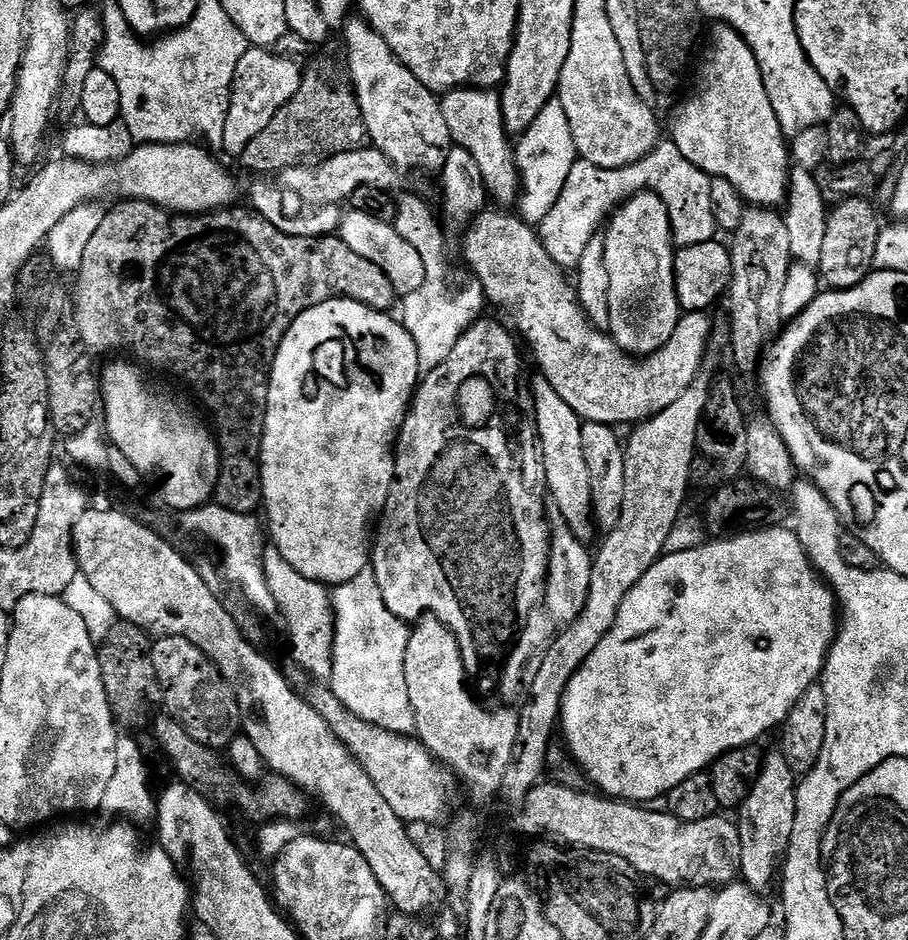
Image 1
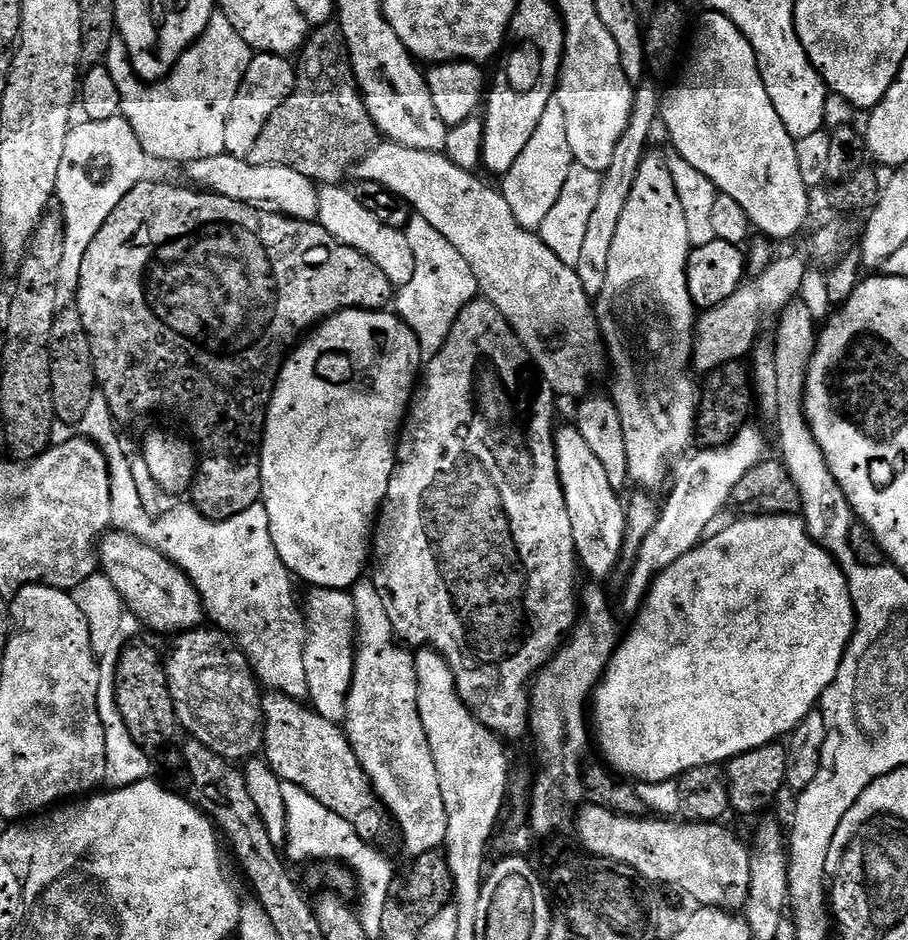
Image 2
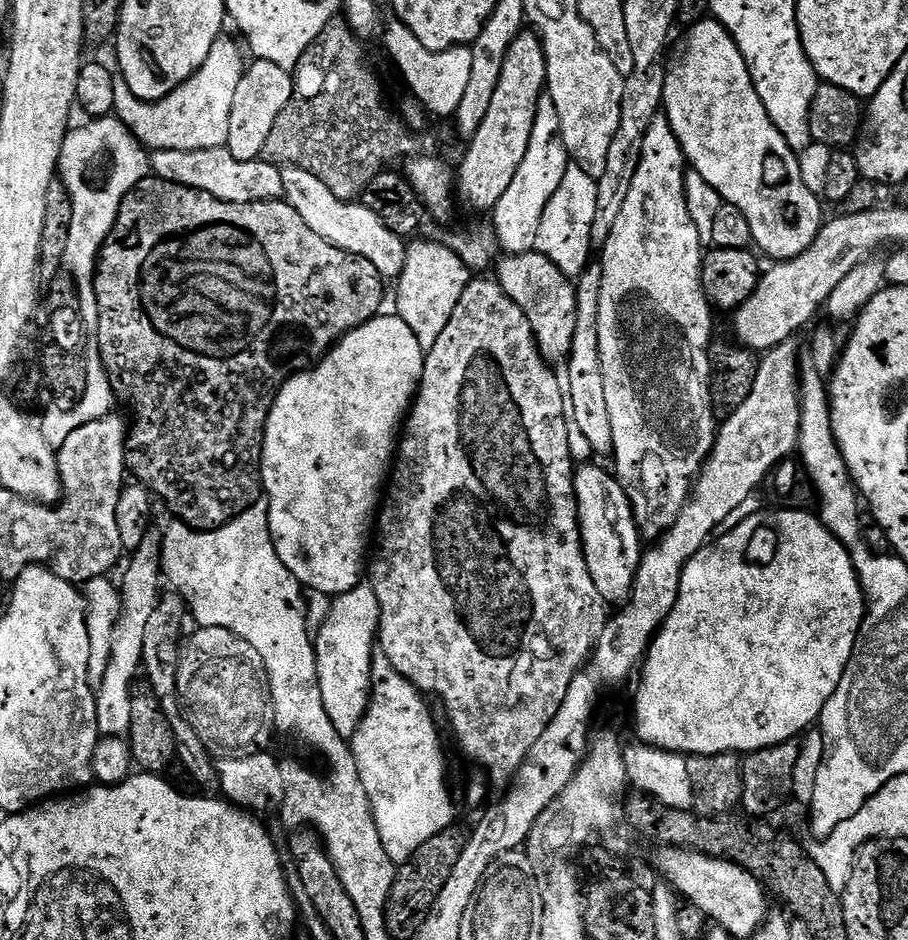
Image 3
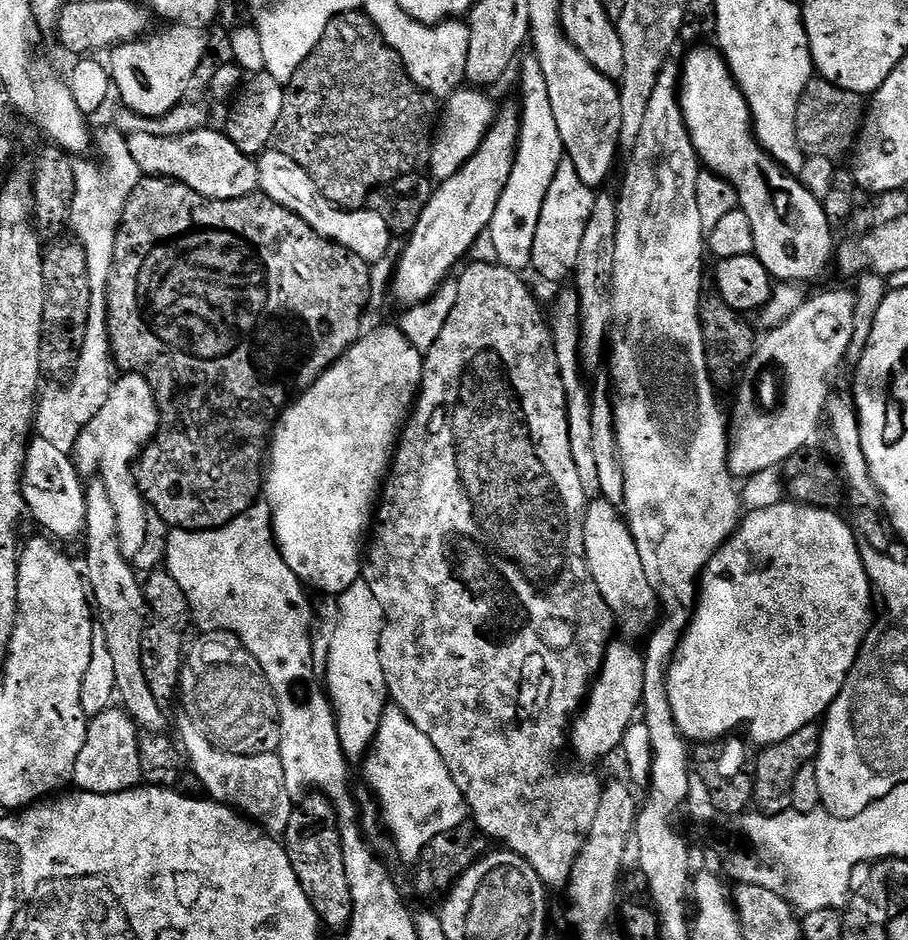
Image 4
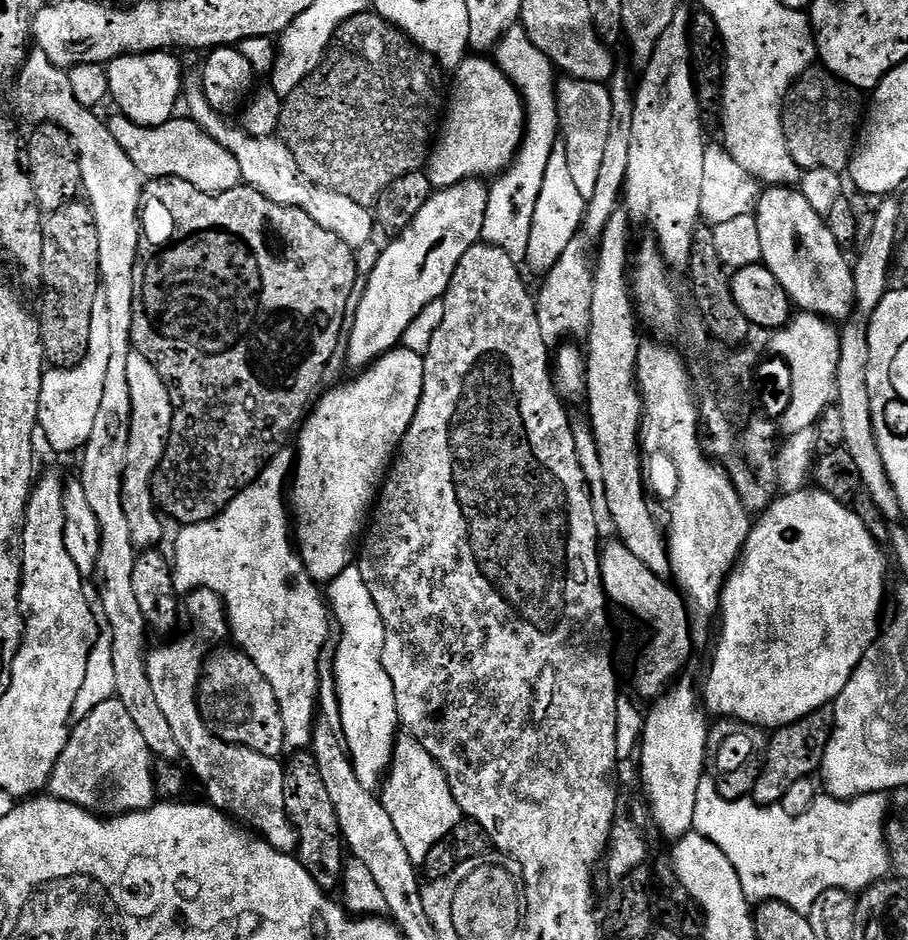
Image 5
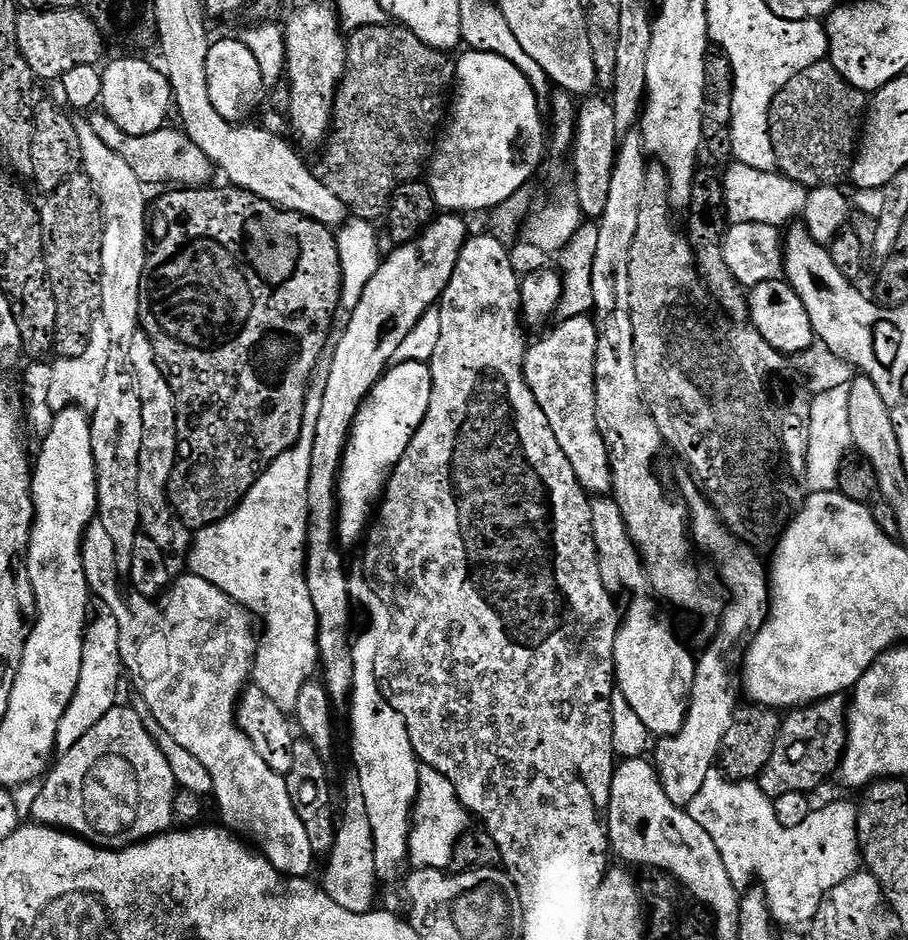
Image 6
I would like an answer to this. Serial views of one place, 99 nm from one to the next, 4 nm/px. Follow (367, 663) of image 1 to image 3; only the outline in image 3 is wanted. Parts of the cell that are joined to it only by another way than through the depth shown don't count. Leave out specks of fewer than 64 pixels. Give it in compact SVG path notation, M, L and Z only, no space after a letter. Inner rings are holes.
M382 654L372 657L372 696L368 700L368 712L363 722L352 735L350 747L358 766L358 778L362 778L362 786L366 786L366 794L370 798L382 850L386 850L392 863L397 866L406 863L418 846L422 846L422 842L430 842L434 834L449 831L456 816L452 792L448 789L448 768L444 765L444 752L440 749L440 732L432 721L427 702L425 693L394 670L390 658Z

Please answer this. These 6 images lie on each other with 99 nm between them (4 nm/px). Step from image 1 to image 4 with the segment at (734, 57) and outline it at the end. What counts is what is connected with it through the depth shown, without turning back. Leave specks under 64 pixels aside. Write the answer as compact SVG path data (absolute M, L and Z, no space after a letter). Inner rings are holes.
M719 47L712 48L696 48L688 57L685 58L684 64L680 68L680 78L678 87L680 90L680 109L684 115L684 125L692 139L692 145L700 158L701 165L709 172L715 172L717 176L727 180L733 188L736 189L736 199L738 201L739 211L746 214L746 218L750 218L750 227L754 229L754 246L756 247L755 255L766 266L766 270L772 275L773 281L776 282L805 282L804 280L816 280L831 265L834 260L834 243L832 244L833 225L829 224L828 216L824 212L824 205L818 199L814 198L814 194L810 194L810 190L806 190L806 186L800 184L799 179L793 173L787 172L786 169L777 164L775 160L769 156L768 152L760 141L756 139L756 133L752 126L752 111L746 102L746 98L742 94L742 90L736 85L736 79L732 77L732 72L728 68L728 61L724 59Z

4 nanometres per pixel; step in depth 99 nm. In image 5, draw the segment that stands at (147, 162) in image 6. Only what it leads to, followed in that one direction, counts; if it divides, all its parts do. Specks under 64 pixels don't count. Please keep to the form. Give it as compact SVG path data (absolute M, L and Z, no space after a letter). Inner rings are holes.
M113 114L112 117L107 117L106 123L110 134L114 134L114 142L118 142L122 150L126 150L130 162L134 162L141 177L154 180L178 178L182 182L190 182L190 186L198 190L213 194L241 187L240 167L234 154L230 154L230 150L207 136L195 120L183 119L173 118L162 126L147 128L135 124L129 116Z

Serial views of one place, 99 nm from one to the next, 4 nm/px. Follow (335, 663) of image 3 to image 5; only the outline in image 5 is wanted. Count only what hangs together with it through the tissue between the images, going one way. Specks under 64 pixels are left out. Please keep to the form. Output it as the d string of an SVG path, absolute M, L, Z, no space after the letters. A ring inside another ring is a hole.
M349 566L342 570L342 574L338 574L338 578L327 581L326 600L335 623L336 620L340 623L340 645L336 648L336 700L340 703L338 728L342 733L348 759L354 766L354 774L358 774L358 782L362 782L366 789L376 790L381 787L388 767L392 764L392 751L400 728L394 686L390 682L390 674L386 674L382 666L382 650L386 642L384 619L378 606L374 606L374 598L370 598L370 586L366 586L366 578L362 578L362 570L358 566Z

